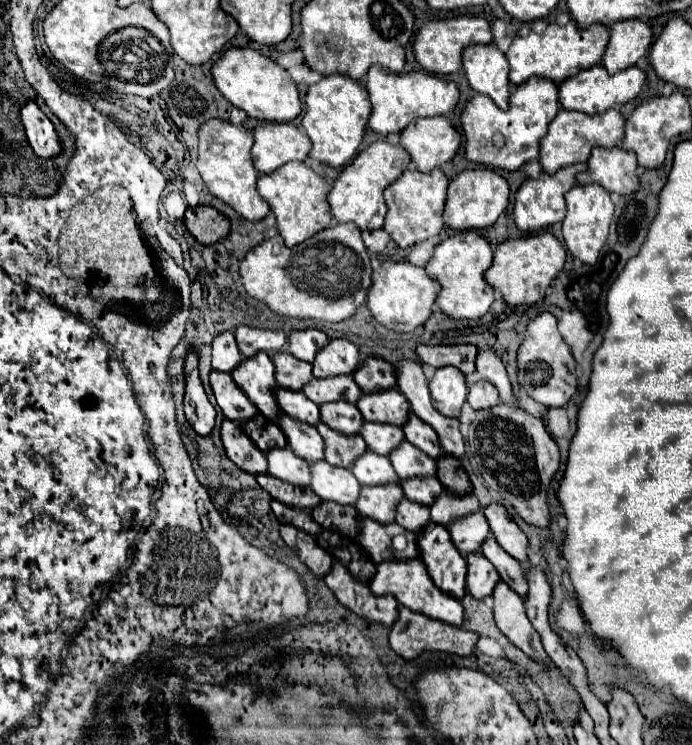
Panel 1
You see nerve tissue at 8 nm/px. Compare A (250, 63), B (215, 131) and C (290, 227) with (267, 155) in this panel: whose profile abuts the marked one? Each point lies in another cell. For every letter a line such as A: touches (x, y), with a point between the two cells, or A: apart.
A: touches (276, 122)
B: touches (251, 153)
C: touches (281, 166)

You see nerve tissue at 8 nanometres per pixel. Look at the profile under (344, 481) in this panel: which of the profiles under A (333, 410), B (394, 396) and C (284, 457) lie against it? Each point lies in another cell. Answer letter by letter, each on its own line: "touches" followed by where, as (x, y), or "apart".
A: apart
B: apart
C: touches (311, 475)

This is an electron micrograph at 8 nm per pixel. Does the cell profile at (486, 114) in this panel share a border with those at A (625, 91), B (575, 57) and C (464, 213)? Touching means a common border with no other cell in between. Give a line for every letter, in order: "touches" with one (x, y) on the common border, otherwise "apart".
A: touches (558, 97)
B: touches (536, 77)
C: touches (490, 167)

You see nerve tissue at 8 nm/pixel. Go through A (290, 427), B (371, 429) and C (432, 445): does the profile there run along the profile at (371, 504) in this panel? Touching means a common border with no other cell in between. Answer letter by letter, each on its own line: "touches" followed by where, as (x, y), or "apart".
A: apart
B: apart
C: apart

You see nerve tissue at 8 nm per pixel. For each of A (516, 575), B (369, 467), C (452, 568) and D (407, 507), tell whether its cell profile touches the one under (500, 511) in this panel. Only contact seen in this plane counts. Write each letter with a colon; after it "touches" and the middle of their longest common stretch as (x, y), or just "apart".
A: touches (507, 552)
B: apart
C: apart
D: apart

